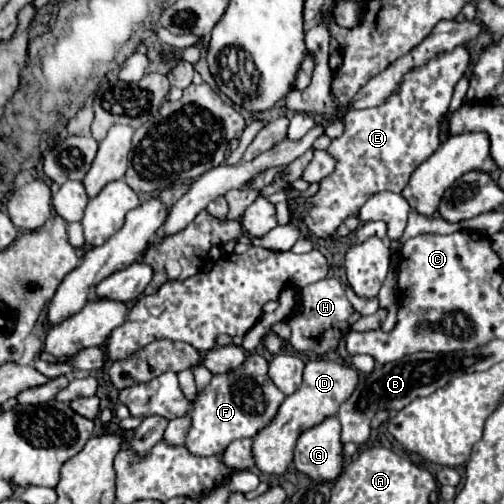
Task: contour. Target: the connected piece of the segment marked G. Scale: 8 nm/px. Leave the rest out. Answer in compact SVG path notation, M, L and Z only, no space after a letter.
M336 416L306 430L294 448L294 466L316 482L334 482L344 470L340 422Z

